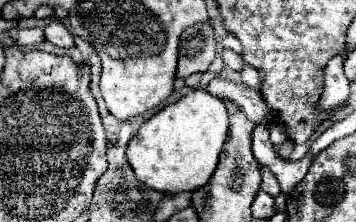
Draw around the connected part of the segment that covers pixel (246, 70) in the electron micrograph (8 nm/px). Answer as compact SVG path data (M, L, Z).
M243 65L241 67L241 79L243 79L243 83L247 85L247 87L253 87L253 89L259 89L259 75L257 75L257 71L251 67L251 65Z

